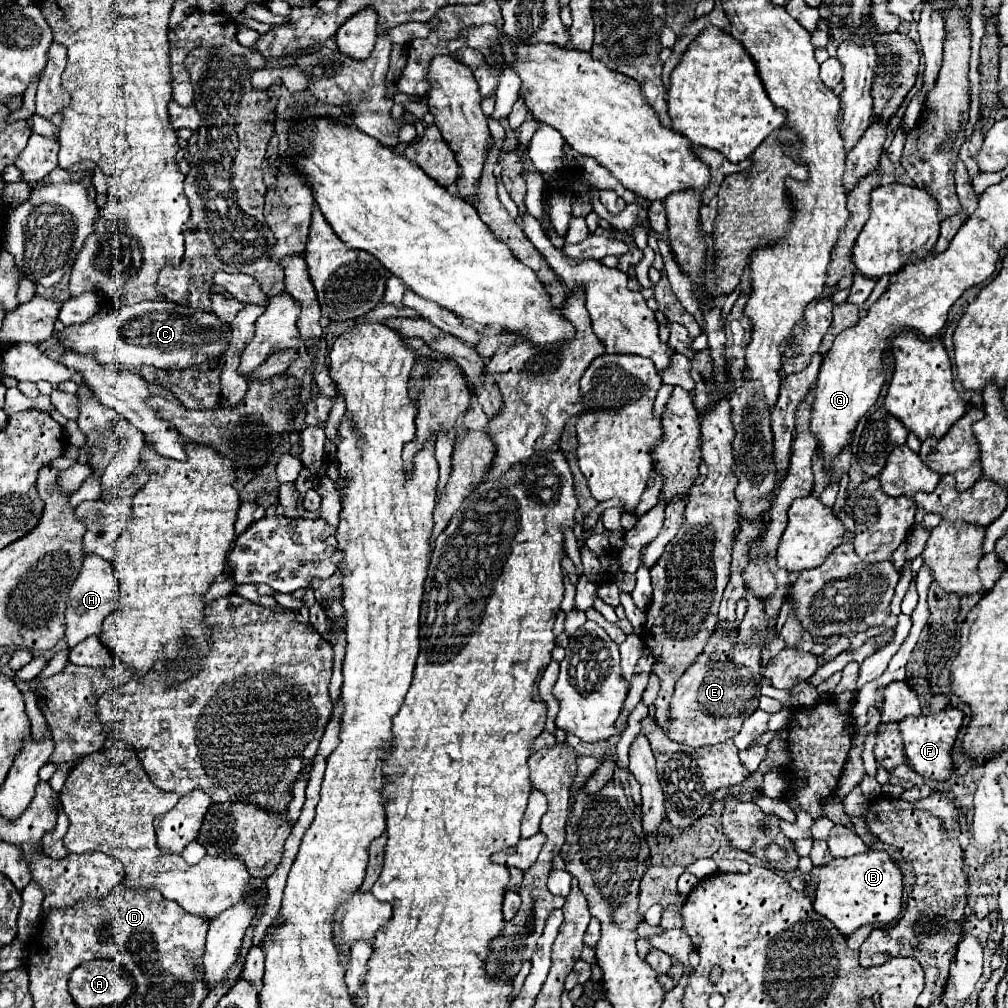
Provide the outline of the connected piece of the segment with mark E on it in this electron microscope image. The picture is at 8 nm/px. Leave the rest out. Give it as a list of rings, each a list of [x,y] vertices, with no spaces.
[[[716,630],[696,664],[692,664],[676,684],[670,700],[672,724],[664,732],[672,742],[692,748],[726,742],[740,732],[742,722],[758,708],[760,688],[760,646],[742,644],[738,640],[732,644],[726,630]]]

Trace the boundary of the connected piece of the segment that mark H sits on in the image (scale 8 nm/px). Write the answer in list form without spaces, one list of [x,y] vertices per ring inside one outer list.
[[[86,554],[82,570],[68,594],[68,608],[66,608],[66,644],[68,648],[74,648],[88,636],[100,636],[102,622],[120,606],[118,592],[120,590],[118,590],[116,568],[108,560],[96,554]]]

